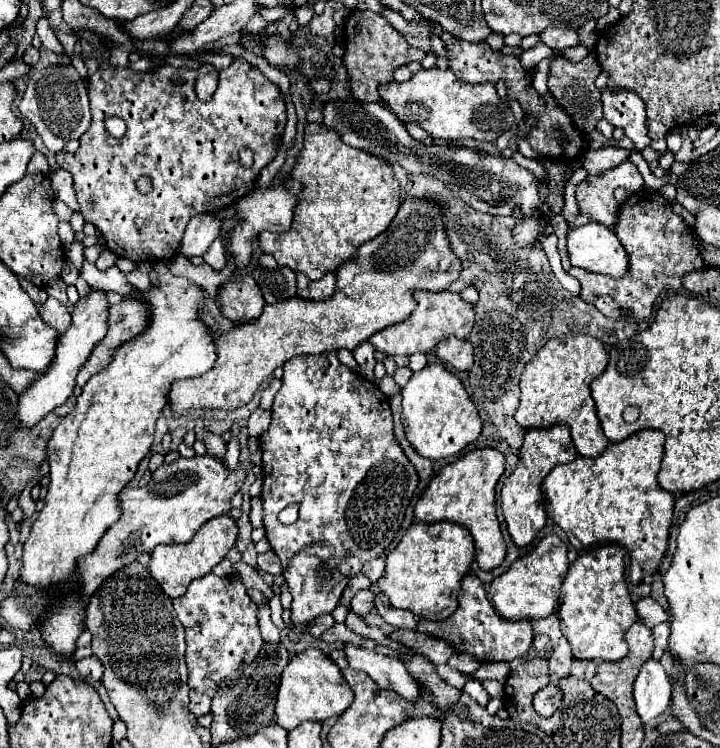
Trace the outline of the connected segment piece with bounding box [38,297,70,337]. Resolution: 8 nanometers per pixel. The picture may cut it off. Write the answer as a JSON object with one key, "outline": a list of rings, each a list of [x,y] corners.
{"outline":[[[48,297],[46,303],[38,305],[38,311],[40,311],[44,323],[58,331],[58,337],[62,335],[62,331],[66,331],[66,327],[70,327],[70,313],[68,313],[68,309],[62,303],[58,303],[56,299]]]}

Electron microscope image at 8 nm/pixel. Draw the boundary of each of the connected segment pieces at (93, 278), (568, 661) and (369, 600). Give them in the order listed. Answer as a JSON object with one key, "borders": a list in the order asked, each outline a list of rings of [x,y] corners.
{"borders":[[[[84,259],[82,267],[80,267],[80,277],[86,283],[90,283],[94,289],[110,289],[110,291],[116,291],[116,293],[120,293],[124,297],[128,297],[130,293],[136,293],[130,287],[130,283],[126,281],[126,275],[116,265],[112,265],[106,271],[100,271],[90,261]]],[[[562,637],[560,639],[560,643],[558,643],[558,647],[552,651],[552,655],[550,655],[550,673],[552,675],[556,675],[556,677],[568,677],[568,673],[570,673],[570,665],[572,665],[572,651],[570,651],[570,645],[568,645],[568,641],[566,641],[566,637]]],[[[362,589],[352,599],[352,611],[356,615],[366,615],[374,607],[374,593],[370,589]]]]}

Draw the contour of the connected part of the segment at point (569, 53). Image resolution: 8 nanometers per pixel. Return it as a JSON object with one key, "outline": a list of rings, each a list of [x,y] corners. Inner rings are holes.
{"outline":[[[576,45],[576,47],[570,47],[570,49],[564,49],[561,53],[561,57],[570,59],[572,62],[578,62],[580,59],[584,59],[590,51],[584,47],[584,45]]]}

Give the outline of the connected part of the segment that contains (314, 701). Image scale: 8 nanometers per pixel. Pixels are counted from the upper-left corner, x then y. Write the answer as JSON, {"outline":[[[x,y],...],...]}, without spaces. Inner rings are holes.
{"outline":[[[306,649],[290,659],[284,667],[276,697],[276,723],[286,731],[292,731],[304,721],[324,721],[334,715],[342,715],[354,699],[350,685],[342,679],[340,667],[324,655],[320,649]]]}

